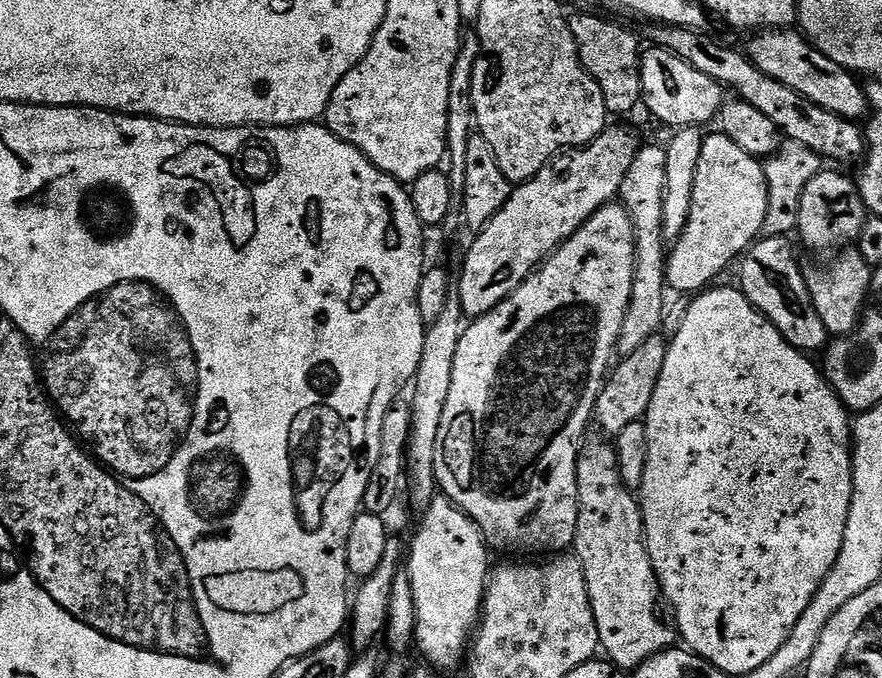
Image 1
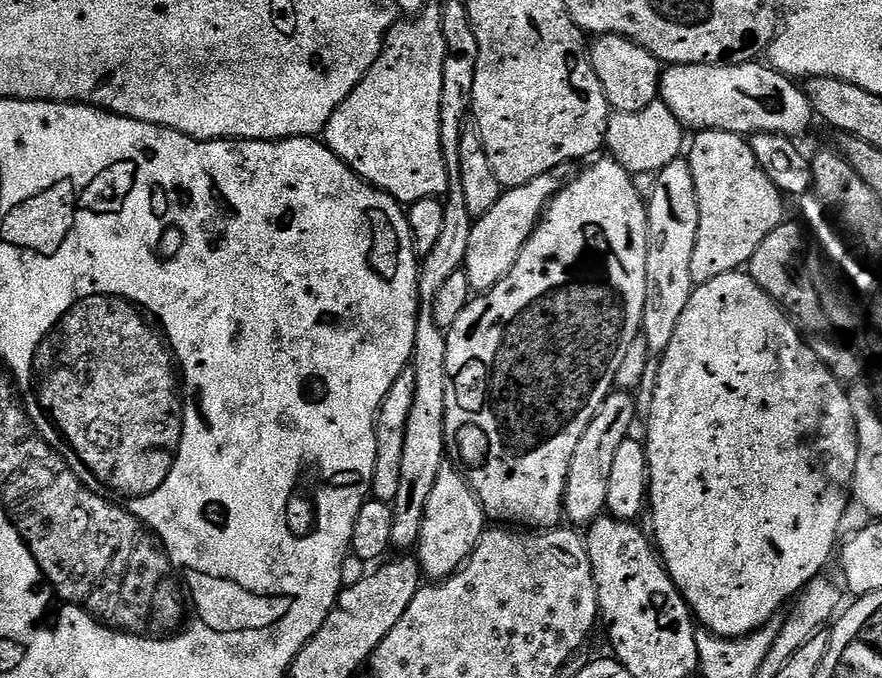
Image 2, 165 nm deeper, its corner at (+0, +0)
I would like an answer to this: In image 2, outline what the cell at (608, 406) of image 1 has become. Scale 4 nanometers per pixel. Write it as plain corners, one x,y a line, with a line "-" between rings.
613,390
598,406
586,434
578,438
574,458
570,458
570,470
564,491
563,519
572,526
587,526
594,523
606,512
606,494
610,490
610,474
618,446
629,439
633,425
637,423
636,398
632,392

